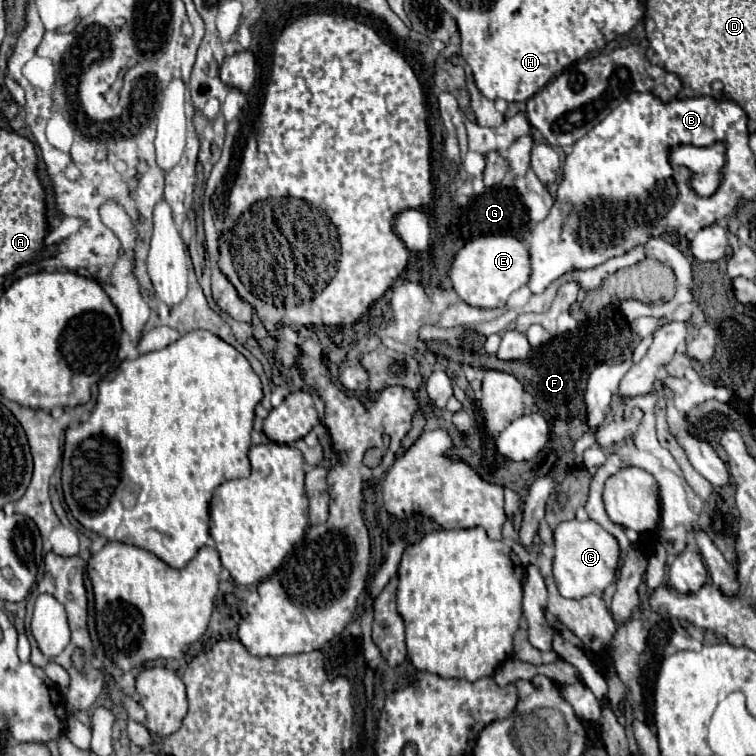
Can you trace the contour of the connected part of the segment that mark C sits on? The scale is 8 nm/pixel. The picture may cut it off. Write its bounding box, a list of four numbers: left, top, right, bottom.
[554,521,618,599]

